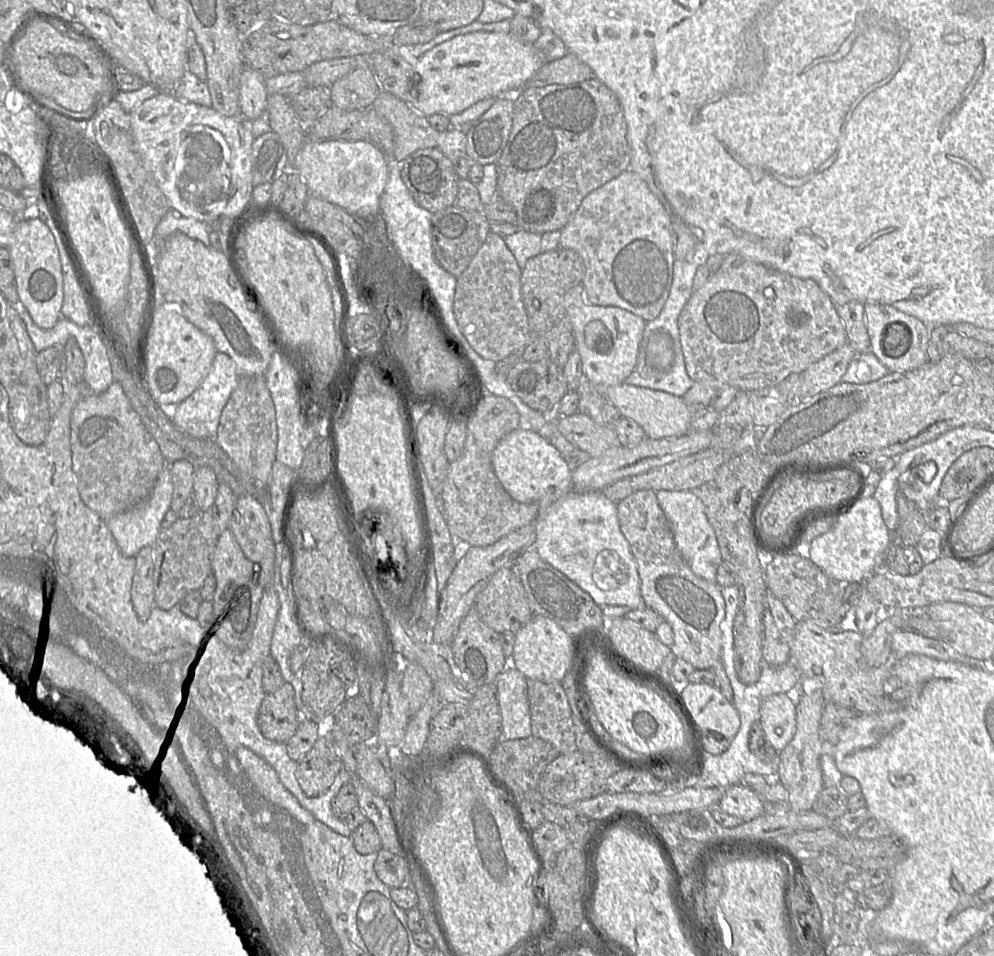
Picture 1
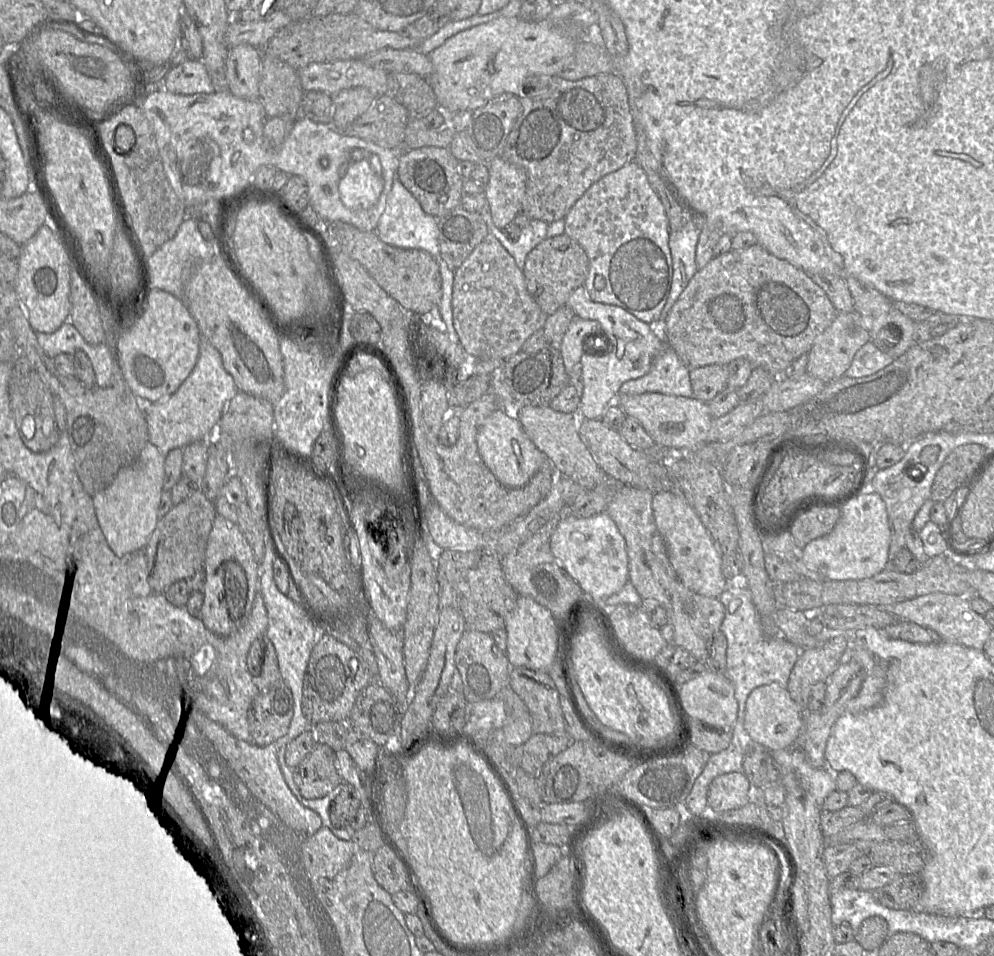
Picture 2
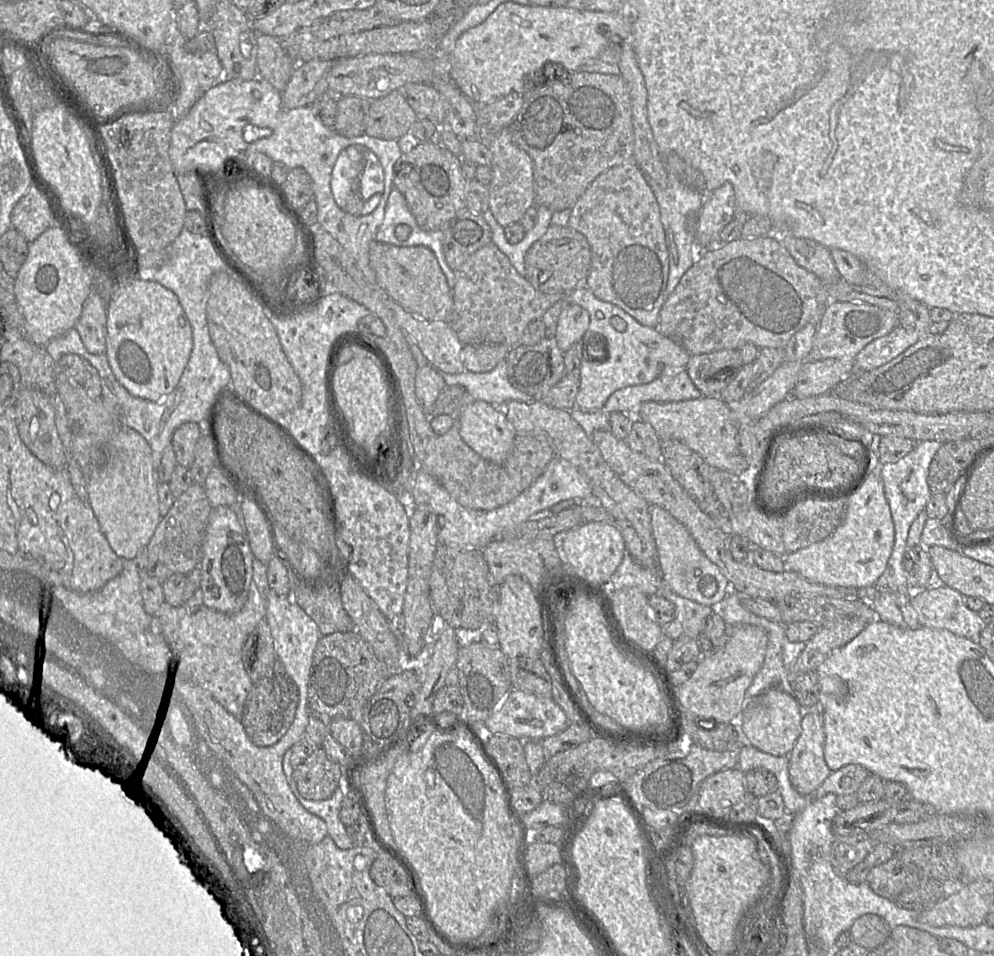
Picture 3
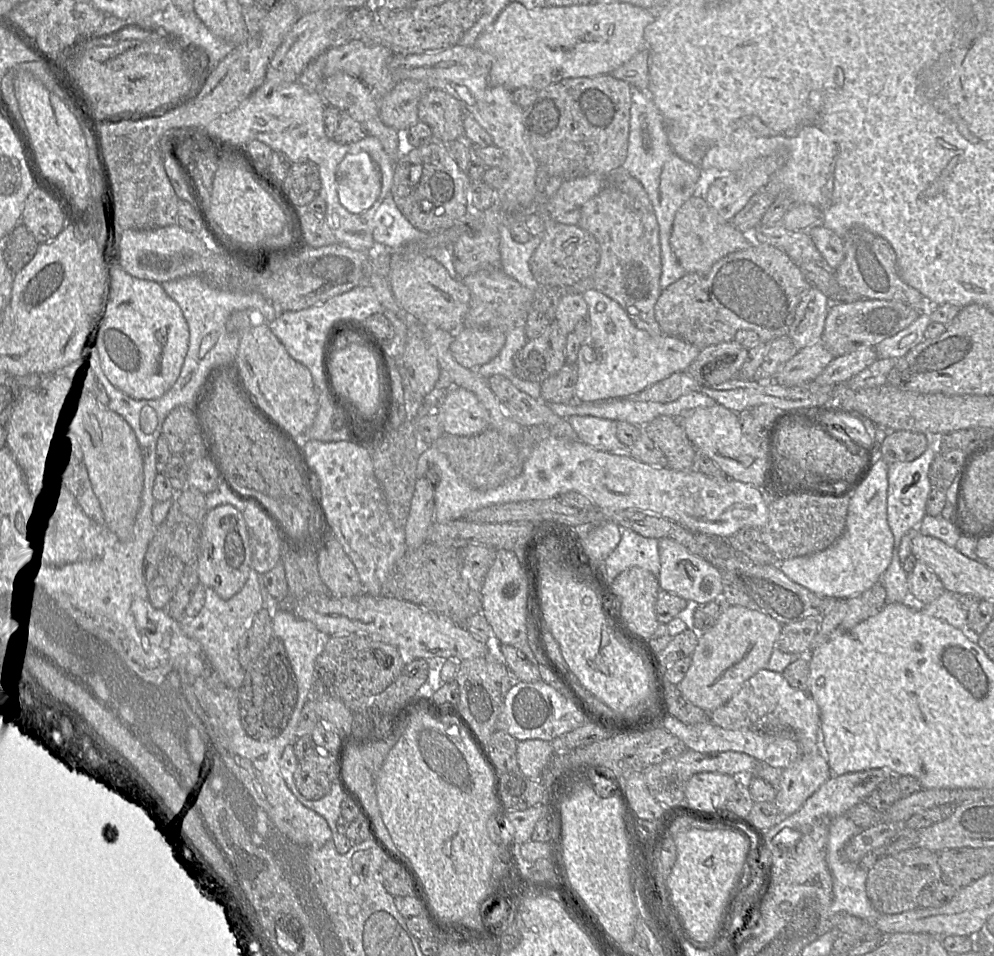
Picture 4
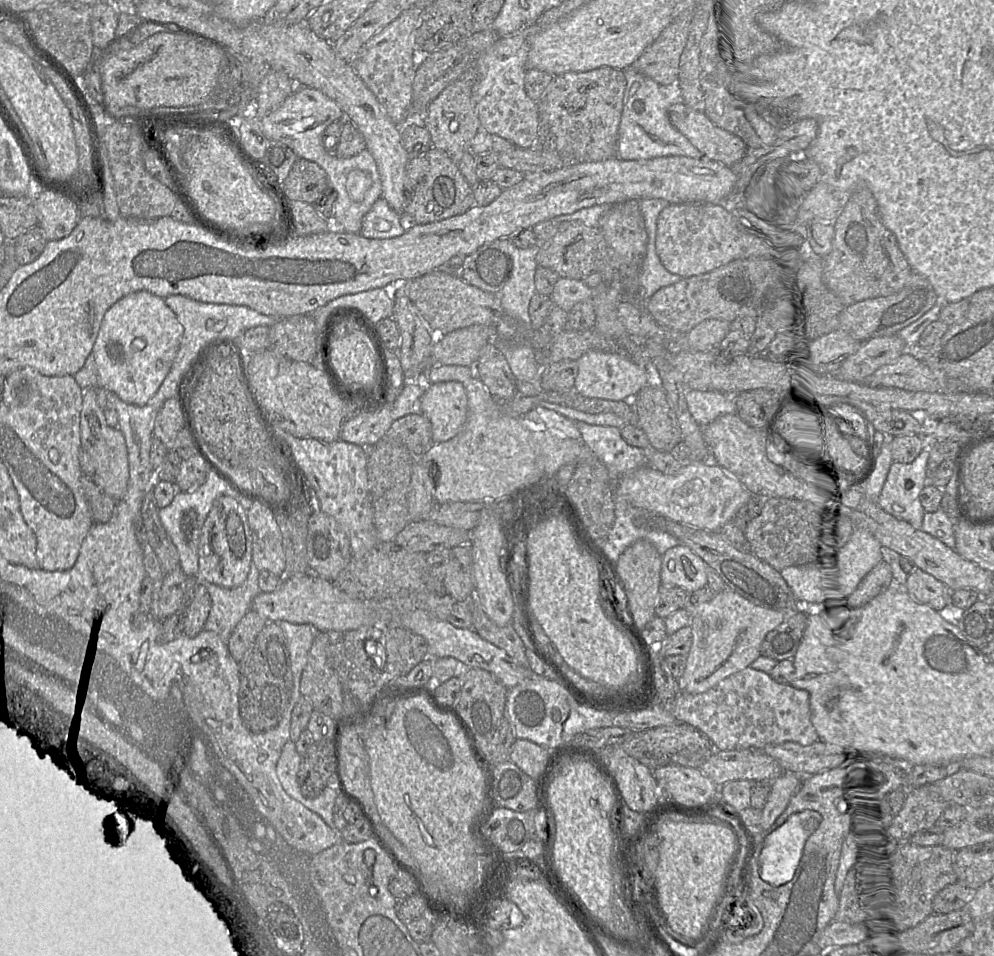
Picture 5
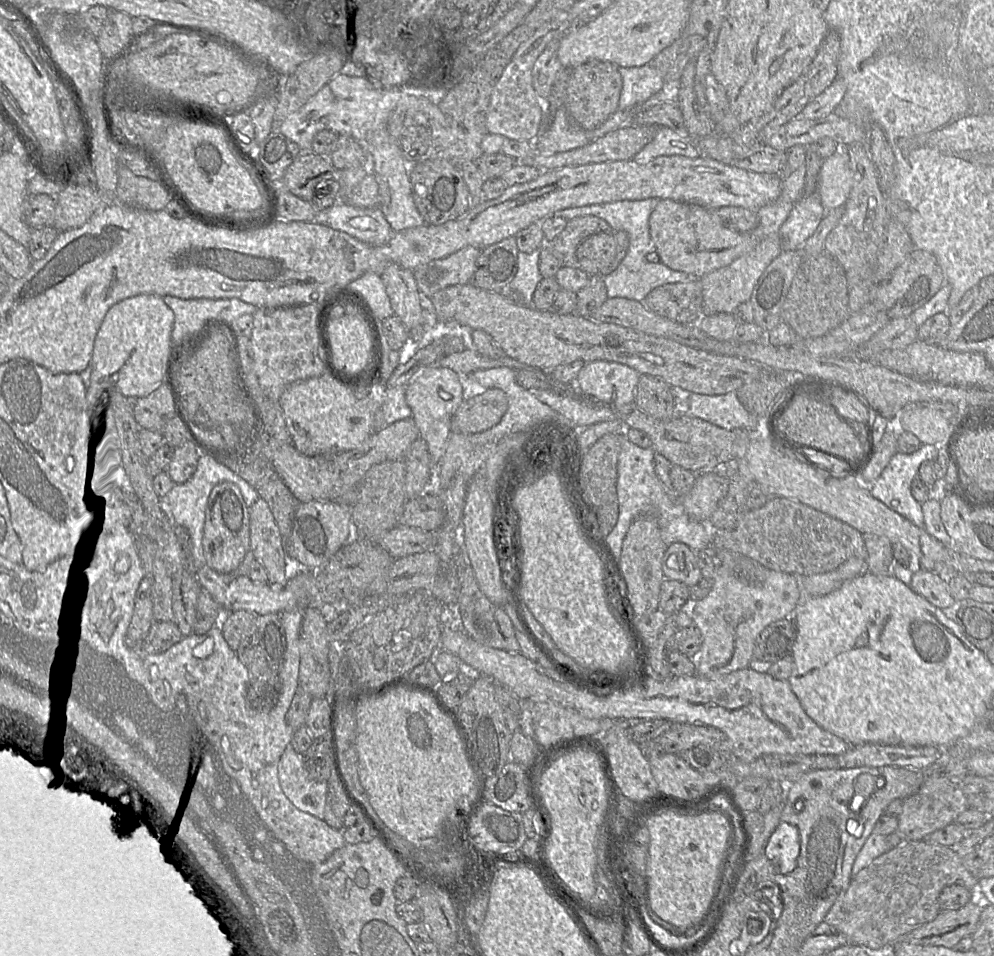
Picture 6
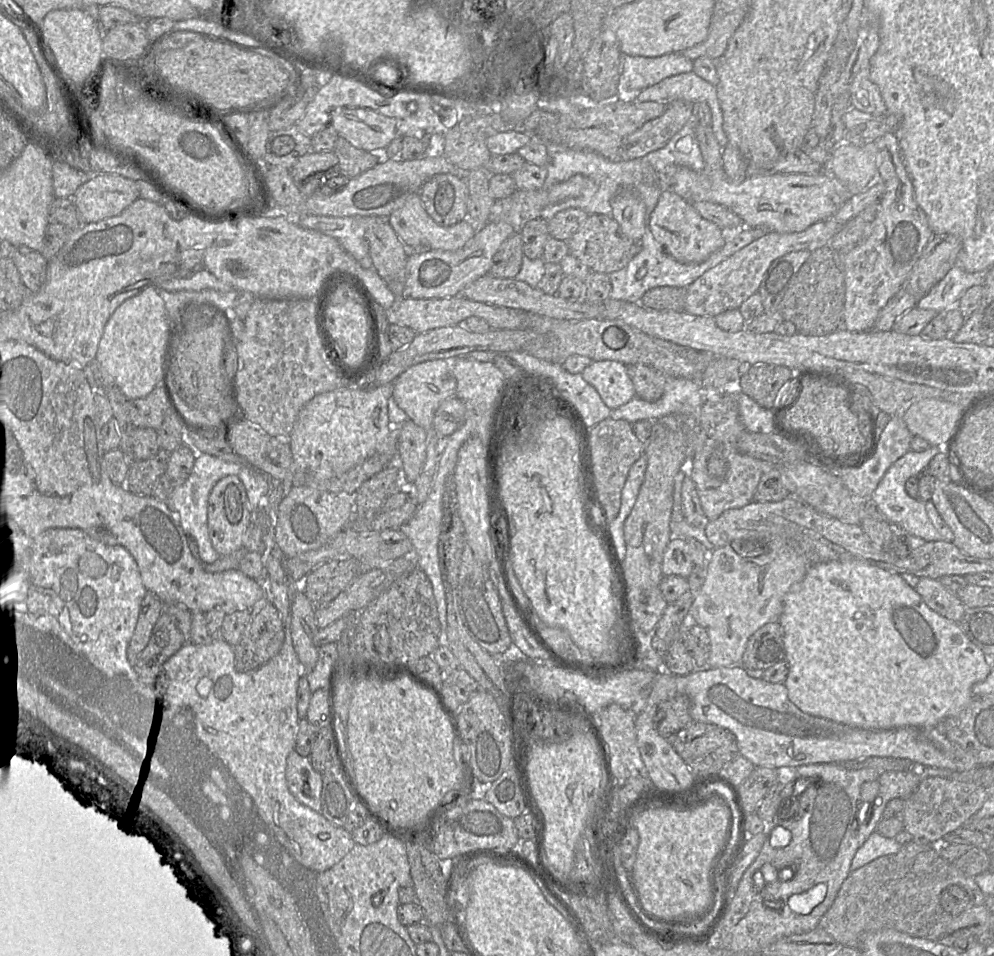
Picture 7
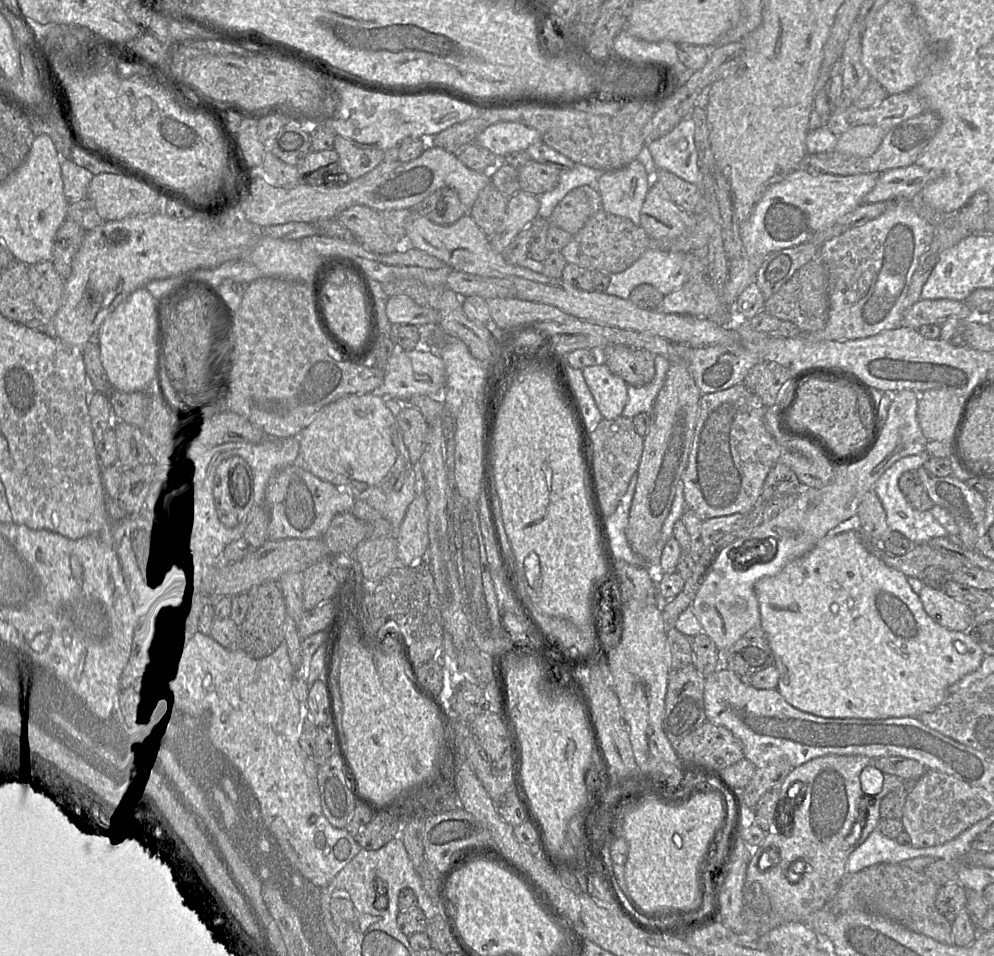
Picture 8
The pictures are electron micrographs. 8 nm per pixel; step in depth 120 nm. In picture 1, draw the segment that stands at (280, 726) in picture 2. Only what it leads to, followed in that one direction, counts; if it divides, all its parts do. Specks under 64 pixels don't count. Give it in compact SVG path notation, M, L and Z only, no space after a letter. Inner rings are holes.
M284 682L273 694L265 695L258 715L261 734L274 743L286 744L299 726L299 712L295 705L294 690Z

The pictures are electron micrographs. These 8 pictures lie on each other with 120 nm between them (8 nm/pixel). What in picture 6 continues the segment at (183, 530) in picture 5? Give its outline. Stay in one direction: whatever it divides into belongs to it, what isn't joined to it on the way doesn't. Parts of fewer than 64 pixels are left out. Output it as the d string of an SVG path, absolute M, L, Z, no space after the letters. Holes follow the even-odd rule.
M200 455L197 468L192 477L185 483L175 484L167 495L160 498L162 502L162 510L168 516L168 519L172 521L173 531L175 524L182 525L189 531L192 543L190 566L195 572L206 565L203 551L203 531L206 508L212 489L221 482L232 482L236 484L249 509L260 498L257 491L247 481L230 470L227 465L218 463L209 455Z

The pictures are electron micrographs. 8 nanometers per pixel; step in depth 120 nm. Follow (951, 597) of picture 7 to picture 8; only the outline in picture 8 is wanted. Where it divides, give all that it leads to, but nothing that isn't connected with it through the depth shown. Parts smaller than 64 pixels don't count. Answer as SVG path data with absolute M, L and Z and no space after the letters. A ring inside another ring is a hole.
M923 586L918 596L927 615L937 624L954 632L968 631L976 613L967 605L928 586Z

